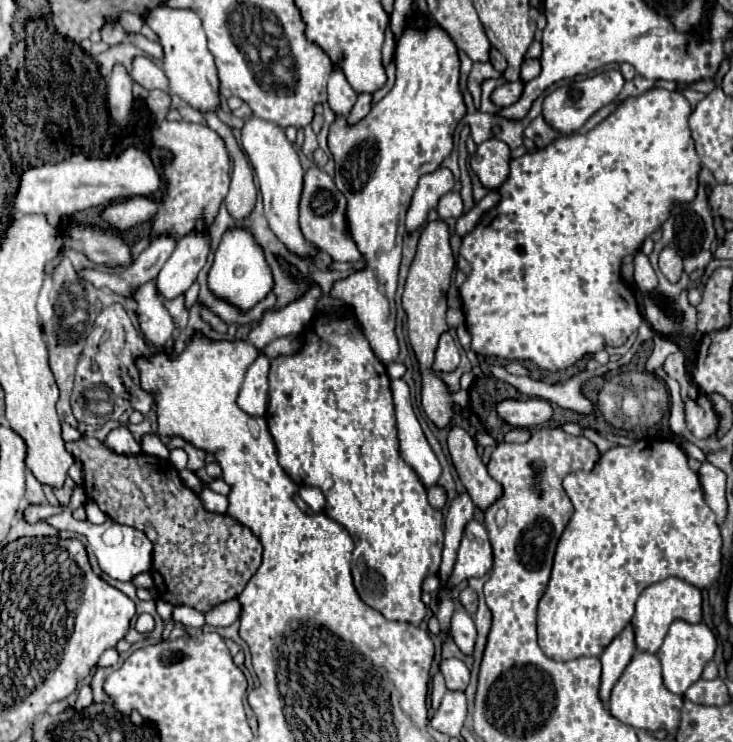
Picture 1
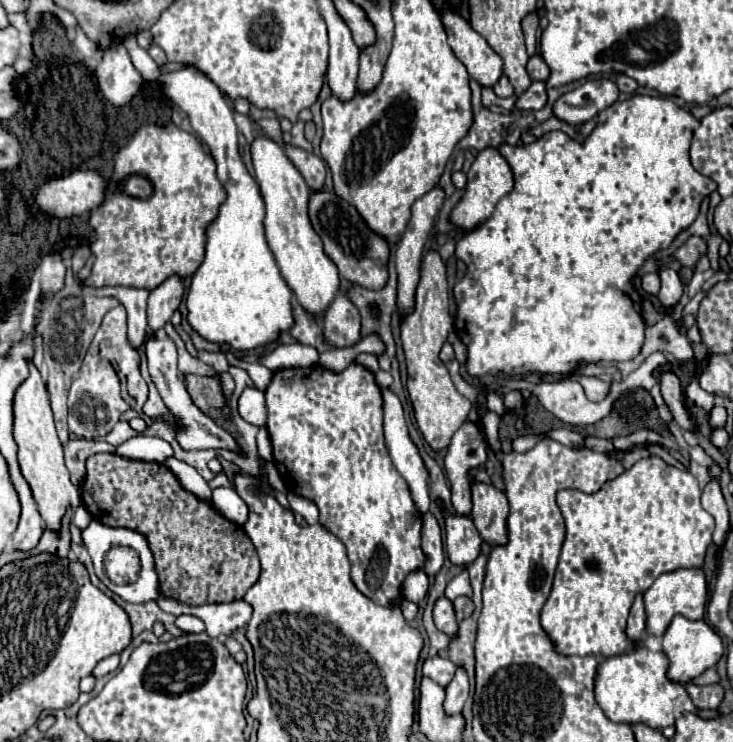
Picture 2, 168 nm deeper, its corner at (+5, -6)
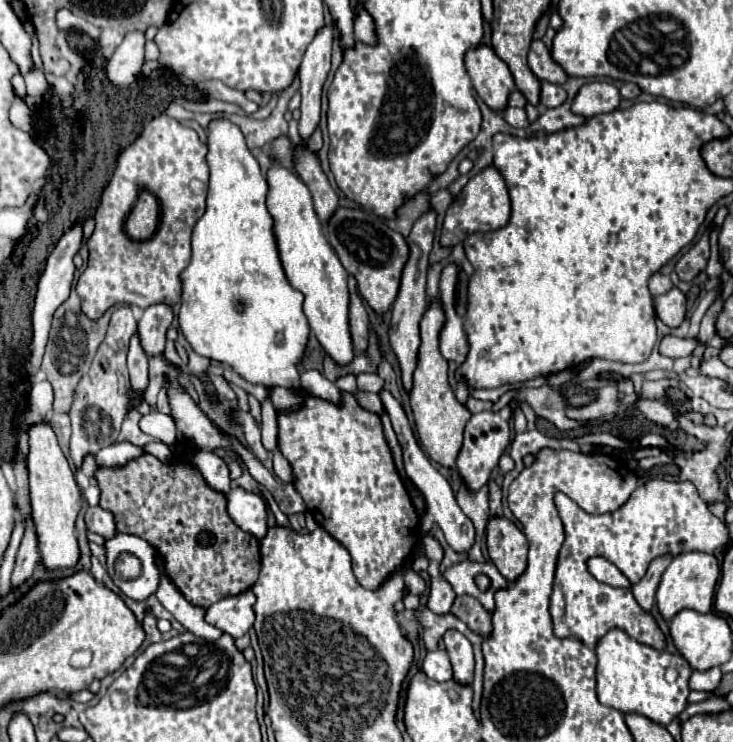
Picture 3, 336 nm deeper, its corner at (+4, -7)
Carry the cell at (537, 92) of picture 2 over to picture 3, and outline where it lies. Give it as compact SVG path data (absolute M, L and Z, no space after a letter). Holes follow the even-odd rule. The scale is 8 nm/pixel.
M548 81L542 83L542 99L540 99L542 107L558 107L564 101L566 101L566 91L562 85L548 83Z

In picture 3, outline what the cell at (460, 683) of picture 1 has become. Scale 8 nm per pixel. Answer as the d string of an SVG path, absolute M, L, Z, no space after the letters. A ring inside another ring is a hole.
M446 649L428 651L424 657L424 673L434 681L450 681L452 679L452 665L448 659Z

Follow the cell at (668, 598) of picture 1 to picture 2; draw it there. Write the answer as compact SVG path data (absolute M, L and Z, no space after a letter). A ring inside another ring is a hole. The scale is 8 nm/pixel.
M689 568L689 570L675 570L661 574L653 586L643 594L645 610L647 610L647 634L649 636L663 636L673 616L681 614L689 620L701 620L705 616L705 604L707 604L707 582L701 568Z

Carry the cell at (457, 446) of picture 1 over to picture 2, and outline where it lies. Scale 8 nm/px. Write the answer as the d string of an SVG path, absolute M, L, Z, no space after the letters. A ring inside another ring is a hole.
M473 480L471 482L471 498L473 498L473 522L483 540L489 544L501 544L507 540L507 514L509 504L501 490L491 484L483 484Z

